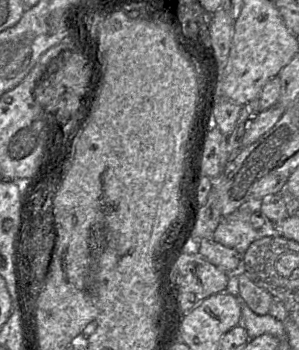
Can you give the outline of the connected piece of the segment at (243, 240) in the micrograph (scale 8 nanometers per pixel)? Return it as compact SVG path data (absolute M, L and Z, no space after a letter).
M251 201L245 202L233 213L222 216L214 231L213 239L235 249L243 256L251 243L262 237L263 231L254 229L250 223L250 216L257 208L257 204Z

